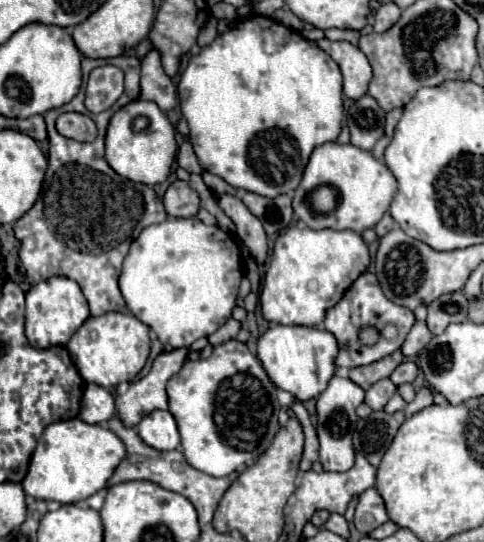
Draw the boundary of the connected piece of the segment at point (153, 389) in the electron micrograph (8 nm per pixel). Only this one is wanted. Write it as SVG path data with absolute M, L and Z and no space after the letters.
M187 350L163 352L155 358L151 372L129 384L127 392L115 396L117 416L125 426L137 426L143 416L151 410L167 410L167 392L165 386L173 374L177 374L185 362Z

